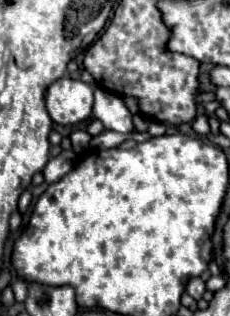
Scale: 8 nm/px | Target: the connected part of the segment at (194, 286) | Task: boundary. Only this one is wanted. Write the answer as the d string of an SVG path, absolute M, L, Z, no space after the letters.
M191 278L187 284L187 294L193 296L195 300L201 300L203 292L205 292L205 282L201 278Z

